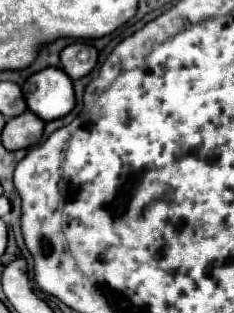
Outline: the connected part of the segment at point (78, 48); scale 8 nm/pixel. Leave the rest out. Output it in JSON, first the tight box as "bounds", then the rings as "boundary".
{"bounds":[60,43,98,79],"boundary":[[[72,43],[60,53],[60,61],[70,79],[80,79],[96,67],[98,49],[90,43]]]}

